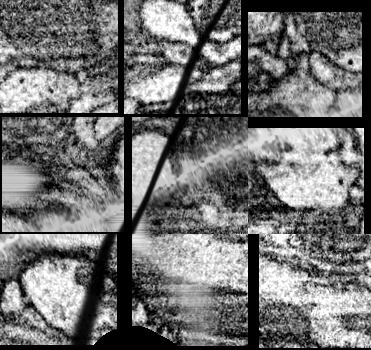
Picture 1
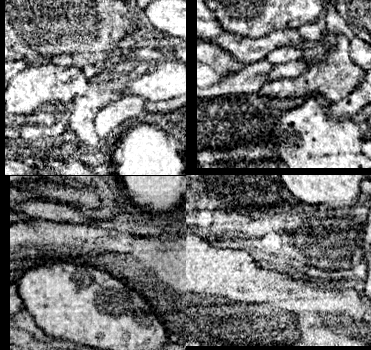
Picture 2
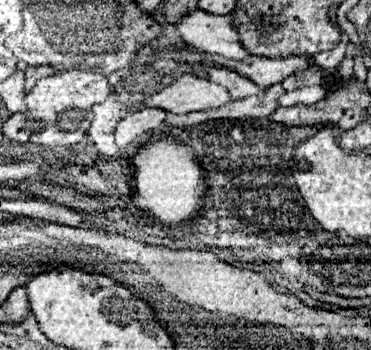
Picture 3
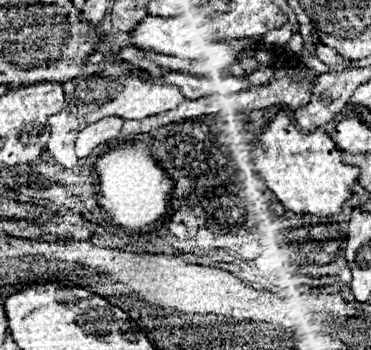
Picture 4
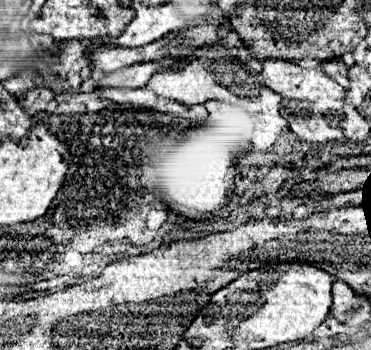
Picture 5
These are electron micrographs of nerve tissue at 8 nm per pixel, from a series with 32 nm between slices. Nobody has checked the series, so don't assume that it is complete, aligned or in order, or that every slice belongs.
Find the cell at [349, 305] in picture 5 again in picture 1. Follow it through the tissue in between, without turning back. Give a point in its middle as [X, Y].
[12, 298]

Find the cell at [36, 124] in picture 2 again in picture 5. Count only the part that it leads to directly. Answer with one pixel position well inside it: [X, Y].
[313, 105]

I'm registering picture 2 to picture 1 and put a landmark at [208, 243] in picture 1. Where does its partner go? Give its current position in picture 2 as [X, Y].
[204, 249]

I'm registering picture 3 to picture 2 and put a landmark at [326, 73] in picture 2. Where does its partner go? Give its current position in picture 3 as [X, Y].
[343, 101]

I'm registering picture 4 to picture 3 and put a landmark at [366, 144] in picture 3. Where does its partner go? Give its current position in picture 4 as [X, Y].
[322, 119]

